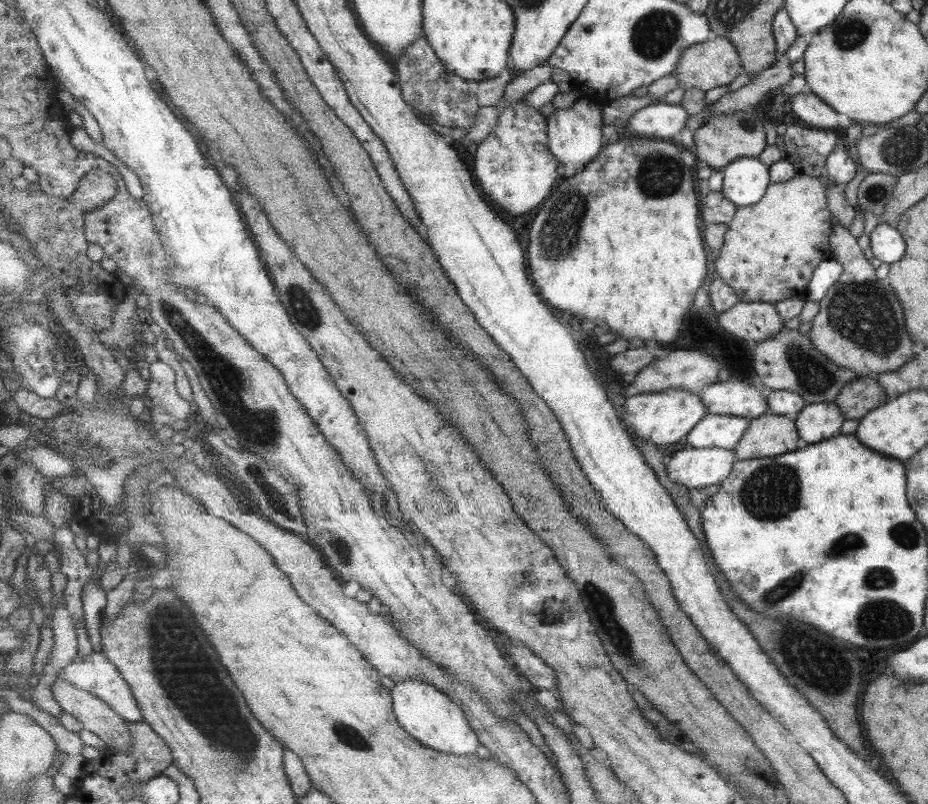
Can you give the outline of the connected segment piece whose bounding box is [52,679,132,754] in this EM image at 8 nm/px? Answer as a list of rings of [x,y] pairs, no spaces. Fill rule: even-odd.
[[[57,679],[53,684],[52,691],[54,697],[60,702],[65,713],[79,719],[83,723],[86,730],[89,730],[99,736],[106,745],[111,745],[114,749],[122,753],[130,753],[130,744],[132,741],[131,733],[129,732],[129,722],[125,720],[118,712],[115,712],[107,702],[95,696],[92,692],[83,690],[75,683],[65,679]]]

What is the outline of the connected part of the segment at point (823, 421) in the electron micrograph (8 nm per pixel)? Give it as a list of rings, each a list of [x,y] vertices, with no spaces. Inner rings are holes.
[[[818,402],[806,403],[797,414],[794,425],[797,427],[798,437],[808,445],[839,434],[839,426],[843,421],[843,414],[834,402]]]

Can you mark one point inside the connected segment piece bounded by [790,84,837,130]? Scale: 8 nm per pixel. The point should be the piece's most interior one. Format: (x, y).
(808, 107)

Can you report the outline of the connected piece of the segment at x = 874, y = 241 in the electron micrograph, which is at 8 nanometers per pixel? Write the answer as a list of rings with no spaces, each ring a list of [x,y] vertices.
[[[879,222],[878,225],[868,234],[869,248],[873,258],[877,258],[885,264],[897,262],[903,256],[903,240],[895,227]]]

